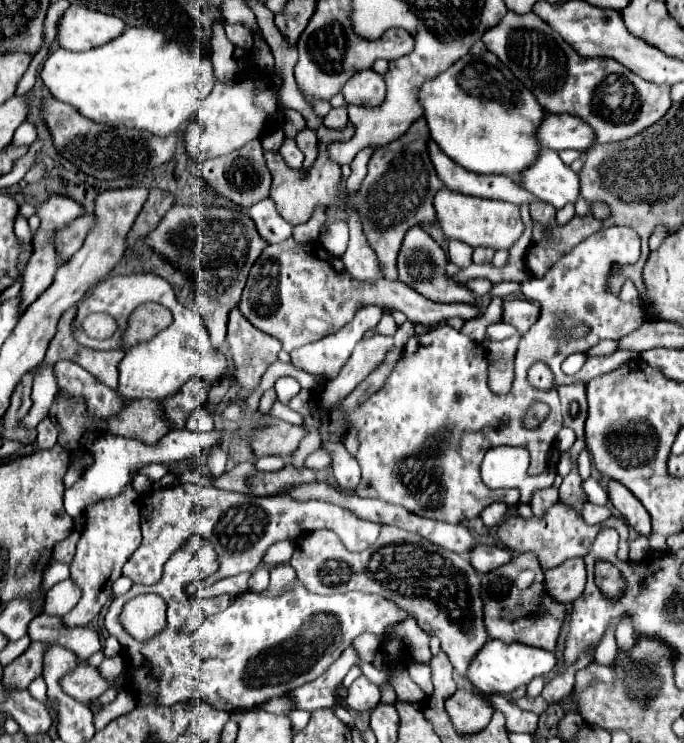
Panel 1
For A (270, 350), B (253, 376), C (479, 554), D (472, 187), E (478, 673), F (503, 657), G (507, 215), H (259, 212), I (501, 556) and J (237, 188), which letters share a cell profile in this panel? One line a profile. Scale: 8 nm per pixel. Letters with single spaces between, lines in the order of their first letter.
A B
C I
D
E F
G
H
J

